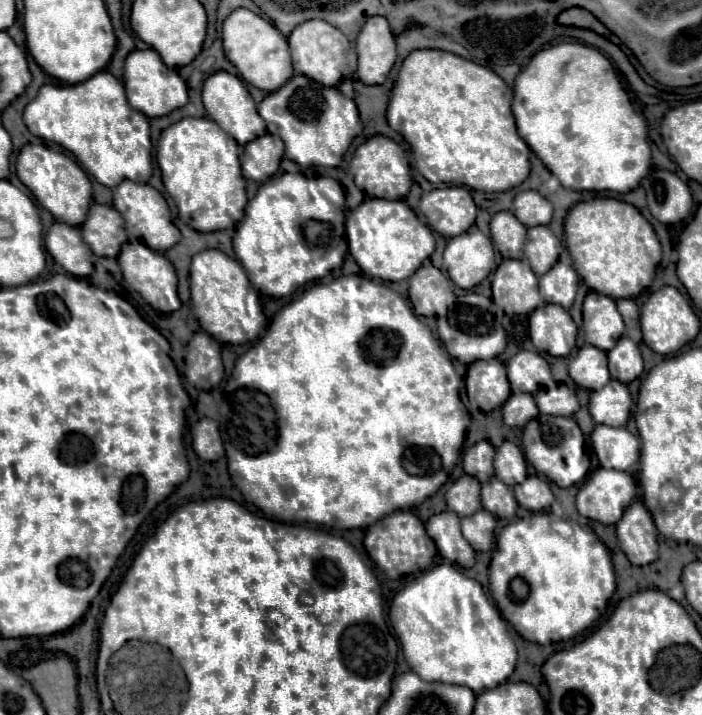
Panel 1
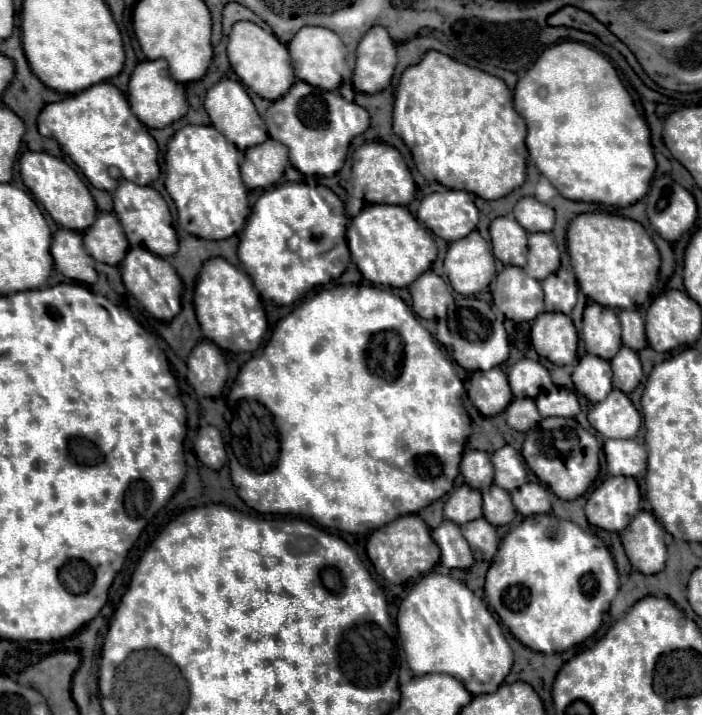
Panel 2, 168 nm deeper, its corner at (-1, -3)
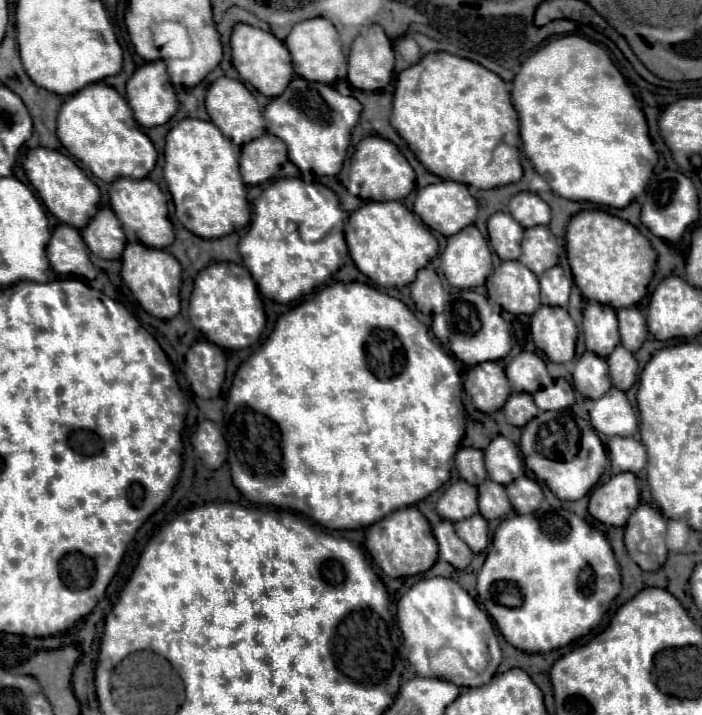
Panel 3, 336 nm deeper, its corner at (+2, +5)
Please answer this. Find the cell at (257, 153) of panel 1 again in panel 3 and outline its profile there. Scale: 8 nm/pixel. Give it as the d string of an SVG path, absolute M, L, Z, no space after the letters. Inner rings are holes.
M269 133L249 141L243 147L240 173L246 185L264 183L275 177L279 167L287 161L287 145Z

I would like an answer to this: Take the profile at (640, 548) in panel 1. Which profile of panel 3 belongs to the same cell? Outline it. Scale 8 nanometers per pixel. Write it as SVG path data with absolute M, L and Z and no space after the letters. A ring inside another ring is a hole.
M641 503L625 525L625 547L629 557L645 571L659 571L667 559L667 521L659 509Z

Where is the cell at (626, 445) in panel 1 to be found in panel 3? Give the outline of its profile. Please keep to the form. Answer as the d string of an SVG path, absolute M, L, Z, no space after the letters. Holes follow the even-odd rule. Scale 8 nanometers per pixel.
M615 435L607 441L607 449L609 449L612 474L626 471L639 473L647 463L647 453L643 443L635 441L633 437ZM625 463L627 463L627 469L625 469Z

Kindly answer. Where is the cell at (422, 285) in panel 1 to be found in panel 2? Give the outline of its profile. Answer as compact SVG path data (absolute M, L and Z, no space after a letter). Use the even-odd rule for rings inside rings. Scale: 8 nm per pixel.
M432 271L420 275L410 287L412 309L424 319L444 319L450 299L448 285Z

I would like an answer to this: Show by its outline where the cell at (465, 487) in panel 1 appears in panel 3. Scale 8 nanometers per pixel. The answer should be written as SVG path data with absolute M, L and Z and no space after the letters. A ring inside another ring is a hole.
M467 481L453 483L437 503L437 513L449 521L461 521L477 513L477 487Z

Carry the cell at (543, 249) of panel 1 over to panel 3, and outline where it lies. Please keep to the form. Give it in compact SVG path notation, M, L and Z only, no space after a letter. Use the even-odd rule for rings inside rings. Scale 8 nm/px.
M545 225L525 229L521 249L523 255L519 261L525 267L529 267L535 275L541 275L545 269L557 265L557 253L559 253L557 237Z

